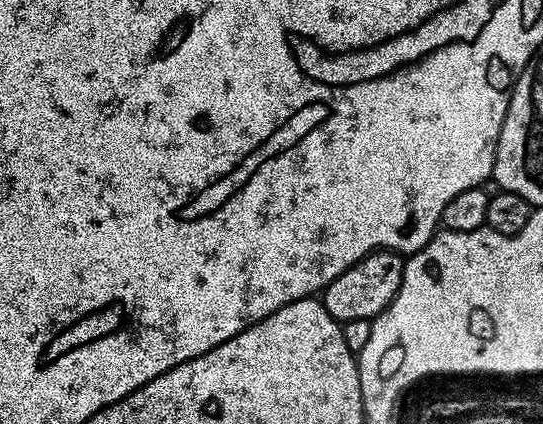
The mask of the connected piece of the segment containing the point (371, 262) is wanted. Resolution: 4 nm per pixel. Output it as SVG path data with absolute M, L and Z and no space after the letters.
M376 250L367 254L358 264L346 268L342 276L338 276L322 291L322 301L326 312L343 324L350 320L374 319L394 300L398 288L402 284L405 259L395 250Z

